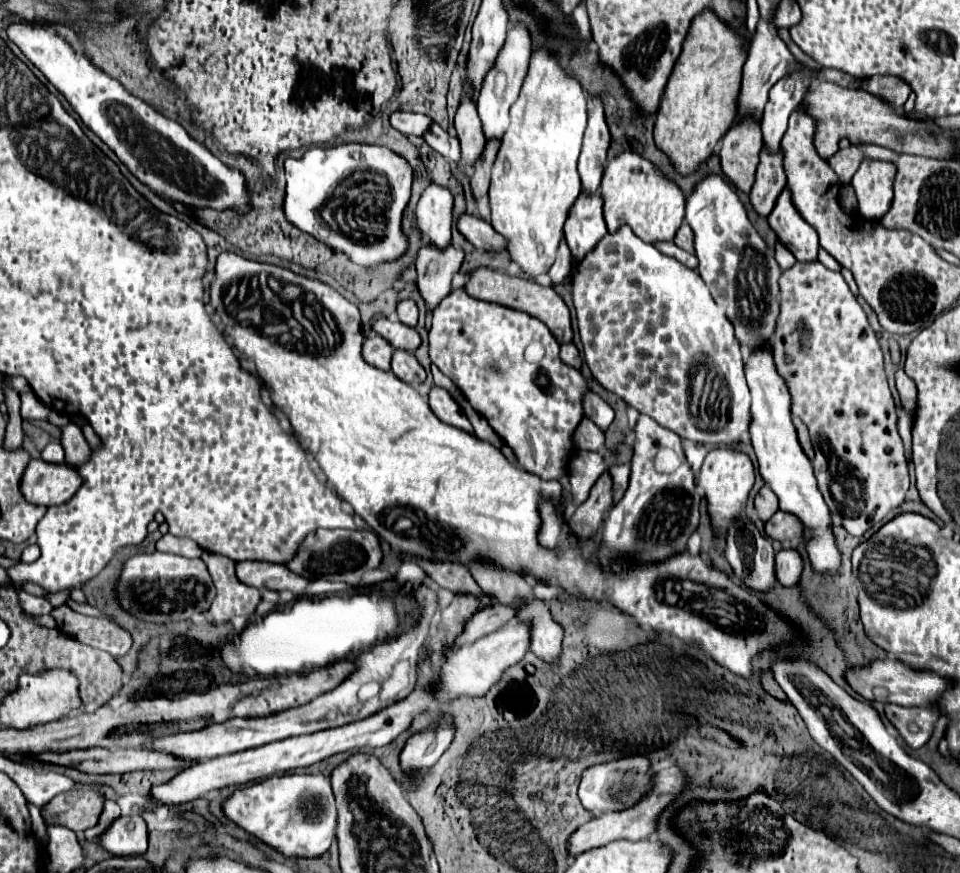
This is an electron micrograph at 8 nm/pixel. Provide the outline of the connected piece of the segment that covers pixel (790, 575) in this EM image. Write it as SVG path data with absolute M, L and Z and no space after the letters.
M782 549L776 553L776 579L782 585L790 587L798 583L802 569L804 569L804 561L796 549Z

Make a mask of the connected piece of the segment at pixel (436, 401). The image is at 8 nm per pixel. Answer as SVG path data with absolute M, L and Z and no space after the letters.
M436 385L430 389L430 407L440 421L444 421L448 425L454 425L462 431L474 433L468 417L462 415L462 409L458 407L458 403L452 399L452 395L446 389L436 387Z

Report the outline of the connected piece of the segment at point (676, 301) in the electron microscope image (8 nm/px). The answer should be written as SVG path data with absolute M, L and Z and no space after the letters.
M620 225L578 263L570 291L586 363L604 389L694 443L740 441L750 423L740 343L696 269L662 255L652 243L638 239L628 225Z

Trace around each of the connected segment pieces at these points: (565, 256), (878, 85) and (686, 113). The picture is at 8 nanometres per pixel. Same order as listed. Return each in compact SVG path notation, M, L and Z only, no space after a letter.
M562 239L560 241L560 247L558 247L556 261L554 261L554 267L550 267L550 271L548 271L552 283L560 283L560 281L566 279L566 275L570 271L570 263L572 263L572 255L570 255L570 249L568 249L566 239Z
M874 75L862 83L862 89L886 99L888 103L894 103L894 107L902 107L910 95L910 85L894 75Z
M710 7L692 19L682 43L682 53L674 63L656 115L656 145L670 157L684 175L696 171L700 161L712 155L720 137L738 115L738 95L742 85L742 65L746 61L746 25L736 31Z

